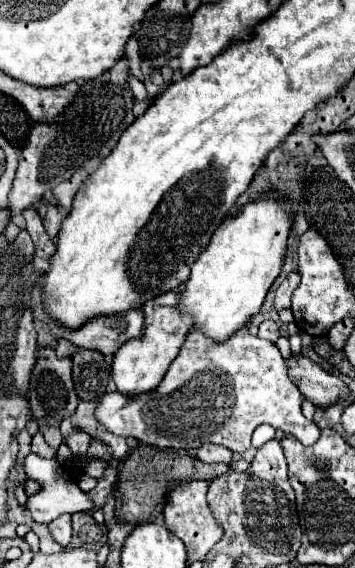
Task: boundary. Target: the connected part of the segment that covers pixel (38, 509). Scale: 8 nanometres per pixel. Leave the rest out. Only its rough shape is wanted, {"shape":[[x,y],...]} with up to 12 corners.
{"shape":[[27,457],[35,523],[87,513],[95,503],[61,471],[59,461]]}

